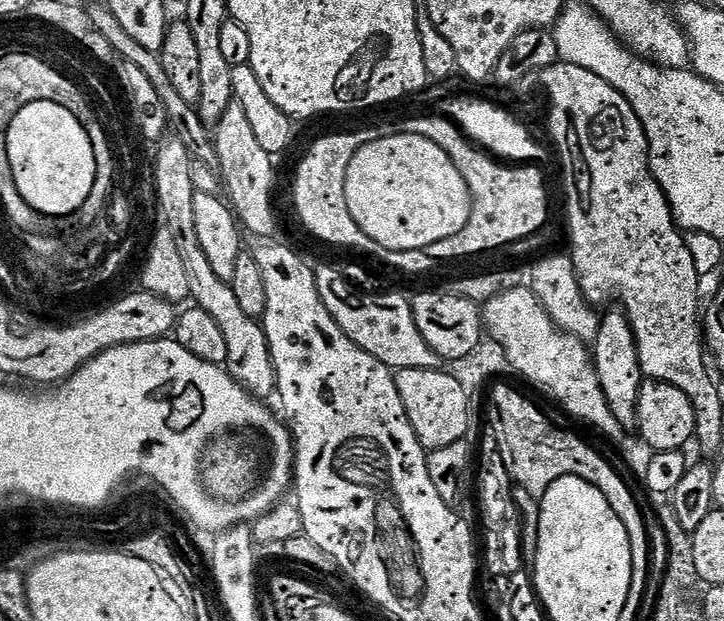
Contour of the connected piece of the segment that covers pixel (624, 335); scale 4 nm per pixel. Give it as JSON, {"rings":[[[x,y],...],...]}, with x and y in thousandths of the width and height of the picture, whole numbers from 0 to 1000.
{"rings":[[[851,499],[830,510],[827,535],[818,549],[819,591],[827,605],[838,651],[858,691],[874,691],[878,684],[880,638],[888,610],[884,578],[880,570],[878,541],[860,501]]]}

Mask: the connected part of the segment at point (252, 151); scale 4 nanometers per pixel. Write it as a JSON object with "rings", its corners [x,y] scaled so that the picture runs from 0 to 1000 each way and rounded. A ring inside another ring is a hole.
{"rings":[[[319,163],[305,193],[296,203],[294,230],[305,285],[312,287],[318,332],[333,366],[359,383],[373,383],[380,370],[378,341],[376,338],[376,300],[378,296],[377,253],[356,230],[356,222],[341,195],[331,166]]]}

